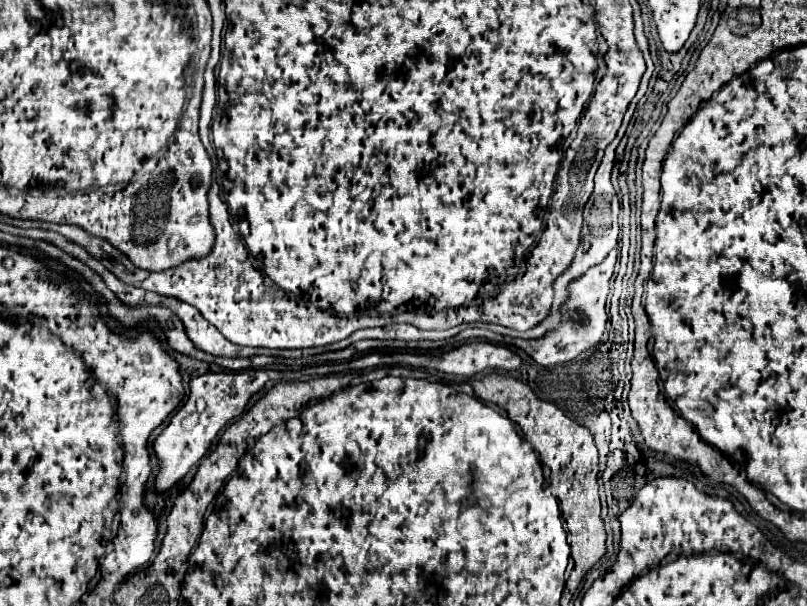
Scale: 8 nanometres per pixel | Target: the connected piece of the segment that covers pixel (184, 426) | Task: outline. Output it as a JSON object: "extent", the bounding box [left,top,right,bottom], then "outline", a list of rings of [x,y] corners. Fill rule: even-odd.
{"extent":[153,369,277,493],"outline":[[[249,369],[241,373],[207,373],[207,375],[191,379],[187,403],[177,411],[177,415],[171,417],[163,433],[153,441],[153,451],[159,461],[159,471],[155,477],[155,491],[161,493],[169,489],[171,485],[175,485],[177,481],[181,481],[187,475],[187,471],[195,463],[199,463],[199,459],[207,453],[217,433],[231,419],[237,419],[245,411],[249,397],[257,393],[269,379],[277,379],[275,371]],[[191,413],[194,414],[194,419],[186,419],[188,422],[185,422],[185,417]]]}

